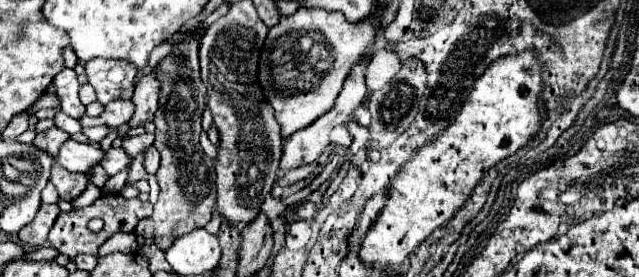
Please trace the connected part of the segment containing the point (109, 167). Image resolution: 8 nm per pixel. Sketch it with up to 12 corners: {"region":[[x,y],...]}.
{"region":[[110,147],[102,159],[108,175],[116,175],[130,163],[124,147]]}

